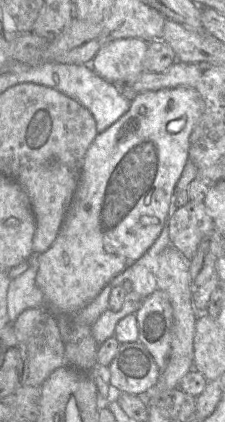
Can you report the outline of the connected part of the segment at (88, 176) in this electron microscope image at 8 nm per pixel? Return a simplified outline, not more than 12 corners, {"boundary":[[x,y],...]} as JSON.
{"boundary":[[140,92],[97,134],[36,256],[53,315],[141,258],[176,210],[204,101]]}

